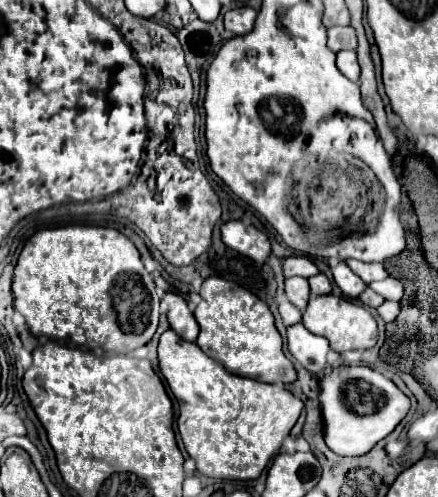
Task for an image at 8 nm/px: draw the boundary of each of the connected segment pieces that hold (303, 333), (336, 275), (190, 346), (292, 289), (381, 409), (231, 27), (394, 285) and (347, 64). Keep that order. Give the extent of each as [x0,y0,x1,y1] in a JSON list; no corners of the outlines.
[[287,322,329,372],[333,262,367,298],[159,330,303,480],[285,278,309,312],[319,366,409,456],[225,6,257,34],[369,276,403,300],[337,50,359,82]]

